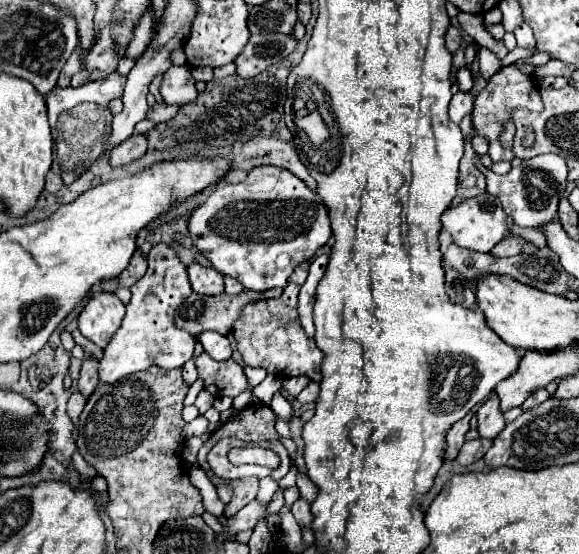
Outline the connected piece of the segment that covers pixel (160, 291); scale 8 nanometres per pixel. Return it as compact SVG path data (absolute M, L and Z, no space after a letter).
M166 244L152 246L148 254L148 270L130 288L130 292L132 292L132 300L126 306L124 322L120 330L114 334L112 342L108 344L100 360L98 386L114 384L124 376L130 376L140 370L148 370L150 366L158 366L164 370L180 368L184 366L184 362L192 358L196 340L188 332L172 326L176 308L180 306L180 302L184 302L184 298L188 298L192 288L186 276L186 266L180 262L180 258L170 246Z

